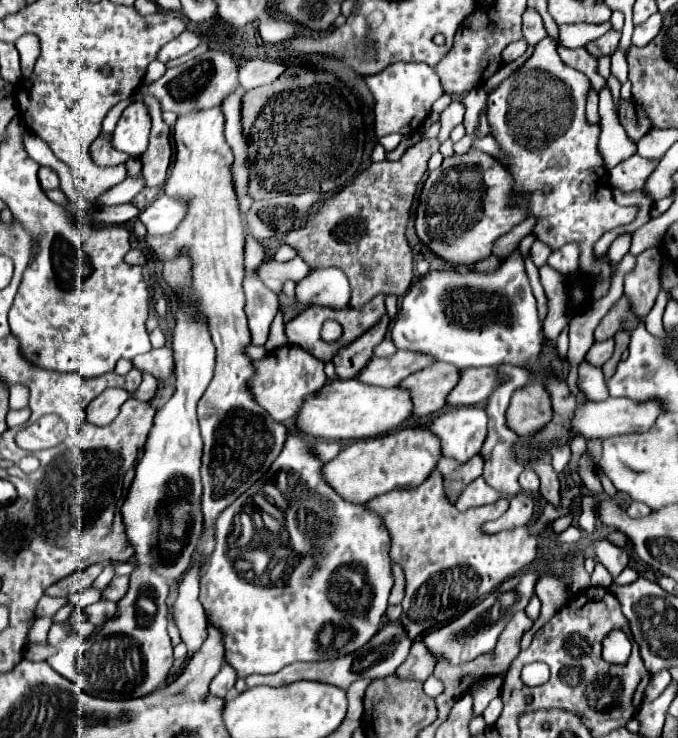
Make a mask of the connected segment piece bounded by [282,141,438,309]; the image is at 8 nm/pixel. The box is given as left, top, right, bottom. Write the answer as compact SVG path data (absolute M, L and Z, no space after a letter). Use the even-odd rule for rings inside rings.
M418 141L398 161L380 161L366 167L354 181L322 201L320 209L308 213L304 225L286 233L282 243L294 247L312 269L338 267L350 281L350 307L360 309L378 293L404 295L412 285L412 249L406 241L406 225L418 183L438 143Z

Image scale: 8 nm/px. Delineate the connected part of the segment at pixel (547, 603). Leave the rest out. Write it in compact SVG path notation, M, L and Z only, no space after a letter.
M542 575L536 581L536 595L542 601L542 611L540 611L540 617L534 621L532 628L523 635L520 643L521 650L526 649L530 645L536 629L542 627L564 605L566 585L560 579L552 577L552 575Z

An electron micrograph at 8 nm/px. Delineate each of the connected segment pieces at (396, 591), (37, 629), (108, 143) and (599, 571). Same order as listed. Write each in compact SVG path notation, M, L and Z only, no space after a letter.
M392 565L392 575L394 575L394 587L392 587L392 591L390 591L390 603L392 605L396 605L396 603L400 603L402 601L402 597L404 597L404 573L400 571L400 565Z
M42 617L36 619L34 625L28 631L28 643L36 643L36 645L44 645L44 639L48 635L48 629L52 625L52 617Z
M100 135L94 143L92 143L92 159L96 165L102 167L110 167L110 165L120 165L126 163L130 159L130 155L114 149L112 145L112 135Z
M596 563L596 567L594 567L590 577L592 577L594 587L610 587L612 585L612 575L608 573L608 569L602 563Z

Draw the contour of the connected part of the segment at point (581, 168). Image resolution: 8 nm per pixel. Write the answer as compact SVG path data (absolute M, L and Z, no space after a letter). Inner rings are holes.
M544 37L532 57L488 93L486 115L490 133L506 157L506 161L500 163L514 183L508 205L520 205L536 219L532 235L552 251L566 243L578 243L580 271L596 283L612 281L616 265L612 265L606 255L596 259L594 243L606 229L632 221L636 207L620 207L612 199L608 171L598 151L600 125L588 123L584 113L588 91L590 79L568 67L558 57L556 41ZM544 187L550 187L550 193L546 193Z

